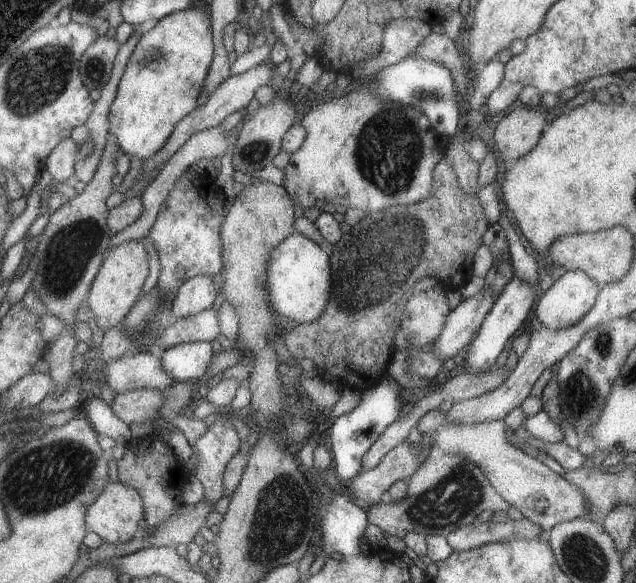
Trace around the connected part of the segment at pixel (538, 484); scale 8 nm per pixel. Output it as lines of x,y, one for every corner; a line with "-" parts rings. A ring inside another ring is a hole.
430,408
415,425
421,435
433,438
437,453
458,453
468,457
486,476
493,490
510,506
522,513
524,519
542,529
552,529
563,521
582,517
589,504
578,487
570,485
563,476
558,476
536,460
529,453
514,448
511,440
504,436
505,424
502,419
475,424
452,425
445,420
445,414

